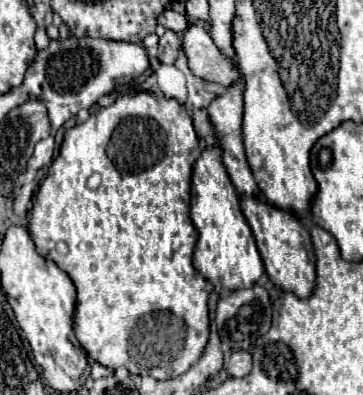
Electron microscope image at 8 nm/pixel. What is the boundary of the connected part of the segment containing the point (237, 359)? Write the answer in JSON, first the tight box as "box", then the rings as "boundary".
{"box":[226,350,252,378],"boundary":[[[242,350],[242,352],[234,352],[230,356],[226,372],[230,376],[234,376],[234,378],[242,378],[242,376],[246,376],[250,372],[250,368],[252,368],[252,356]]]}

